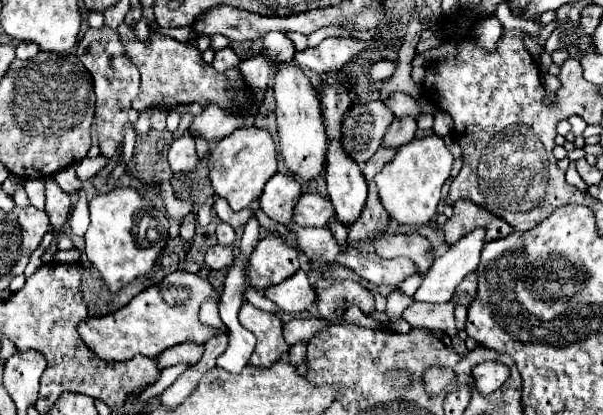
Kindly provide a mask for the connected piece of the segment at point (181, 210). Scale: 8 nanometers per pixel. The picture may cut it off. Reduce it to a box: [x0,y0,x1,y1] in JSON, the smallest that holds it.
[159,181,195,225]

